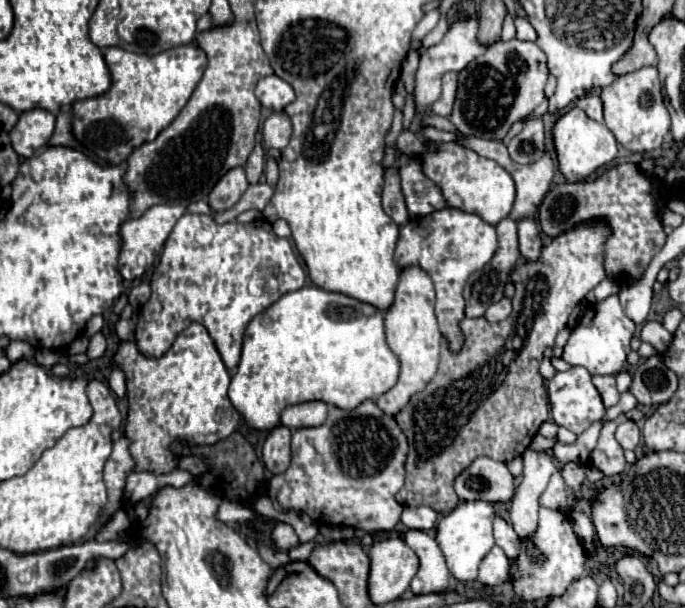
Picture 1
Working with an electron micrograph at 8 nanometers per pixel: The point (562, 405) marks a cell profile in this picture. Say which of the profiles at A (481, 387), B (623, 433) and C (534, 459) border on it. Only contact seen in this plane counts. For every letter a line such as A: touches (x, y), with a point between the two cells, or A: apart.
A: touches (548, 400)
B: apart
C: apart

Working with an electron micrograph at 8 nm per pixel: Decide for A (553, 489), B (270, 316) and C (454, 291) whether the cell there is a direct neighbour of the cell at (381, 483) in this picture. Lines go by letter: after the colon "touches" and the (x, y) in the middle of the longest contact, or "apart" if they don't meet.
A: apart
B: touches (352, 408)
C: apart

